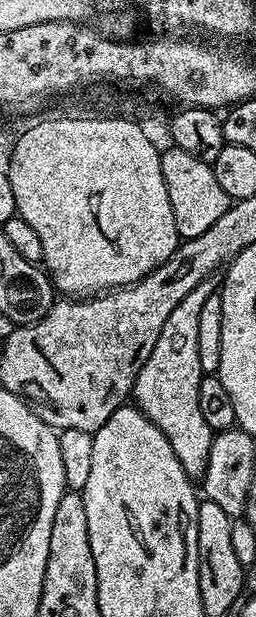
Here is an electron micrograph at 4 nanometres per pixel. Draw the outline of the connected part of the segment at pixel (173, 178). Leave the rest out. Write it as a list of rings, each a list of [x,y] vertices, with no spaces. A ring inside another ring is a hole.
[[[166,147],[161,151],[161,168],[163,185],[167,185],[167,197],[171,201],[171,213],[175,213],[175,229],[182,240],[194,239],[199,233],[207,233],[207,229],[227,213],[231,200],[227,193],[223,193],[210,164],[199,161],[199,157],[191,157],[191,153],[183,153],[178,147]]]

